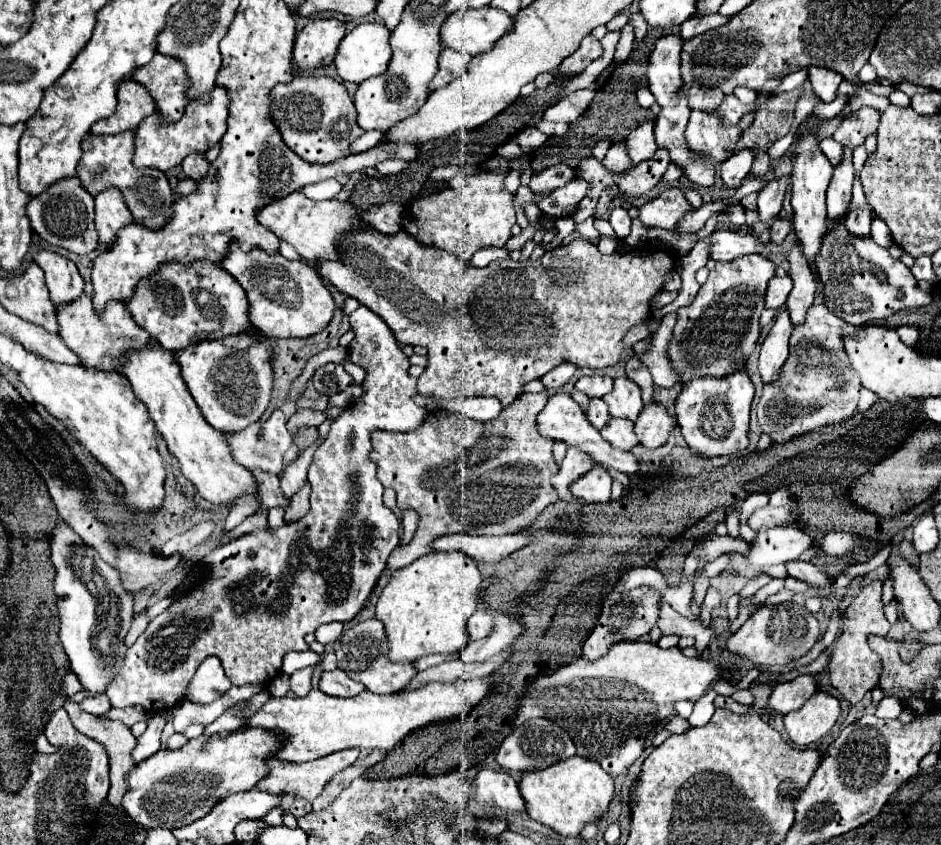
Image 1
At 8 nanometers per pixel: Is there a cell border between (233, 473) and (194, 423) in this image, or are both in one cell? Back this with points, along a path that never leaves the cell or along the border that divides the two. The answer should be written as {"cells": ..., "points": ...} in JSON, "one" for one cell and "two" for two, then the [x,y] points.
{"cells":"one","points":[[216,453]]}

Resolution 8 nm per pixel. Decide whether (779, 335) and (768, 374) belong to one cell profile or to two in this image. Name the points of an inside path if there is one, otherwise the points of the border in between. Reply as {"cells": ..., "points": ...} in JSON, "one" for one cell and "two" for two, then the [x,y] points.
{"cells":"one","points":[[775,355]]}

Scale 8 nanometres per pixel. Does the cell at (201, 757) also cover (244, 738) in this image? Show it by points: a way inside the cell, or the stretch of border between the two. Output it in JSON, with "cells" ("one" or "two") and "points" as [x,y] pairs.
{"cells":"one","points":[[224,757]]}

